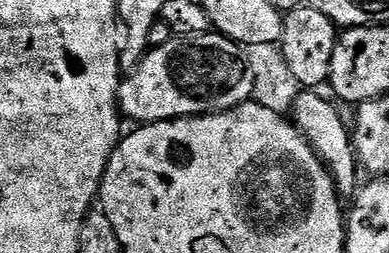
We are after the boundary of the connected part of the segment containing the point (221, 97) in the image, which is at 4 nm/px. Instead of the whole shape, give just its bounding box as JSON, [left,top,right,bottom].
[118,33,254,125]

